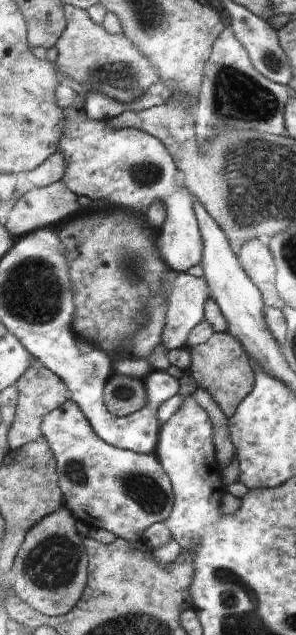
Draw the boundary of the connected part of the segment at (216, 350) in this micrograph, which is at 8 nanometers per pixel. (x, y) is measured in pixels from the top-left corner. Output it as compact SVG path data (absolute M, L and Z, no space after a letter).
M227 331L214 332L205 343L193 346L187 371L195 379L197 387L208 391L214 399L214 406L219 407L228 418L256 385L256 372L248 354Z

